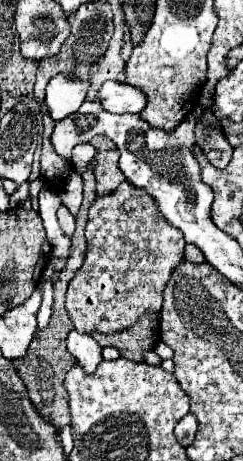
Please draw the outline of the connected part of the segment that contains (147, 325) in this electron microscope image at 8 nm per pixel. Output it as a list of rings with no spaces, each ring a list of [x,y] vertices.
[[[144,315],[138,319],[136,325],[114,333],[114,335],[104,335],[104,333],[92,333],[92,337],[102,345],[116,347],[124,359],[132,361],[142,361],[142,353],[152,349],[156,339],[154,335],[158,333],[158,315]]]

